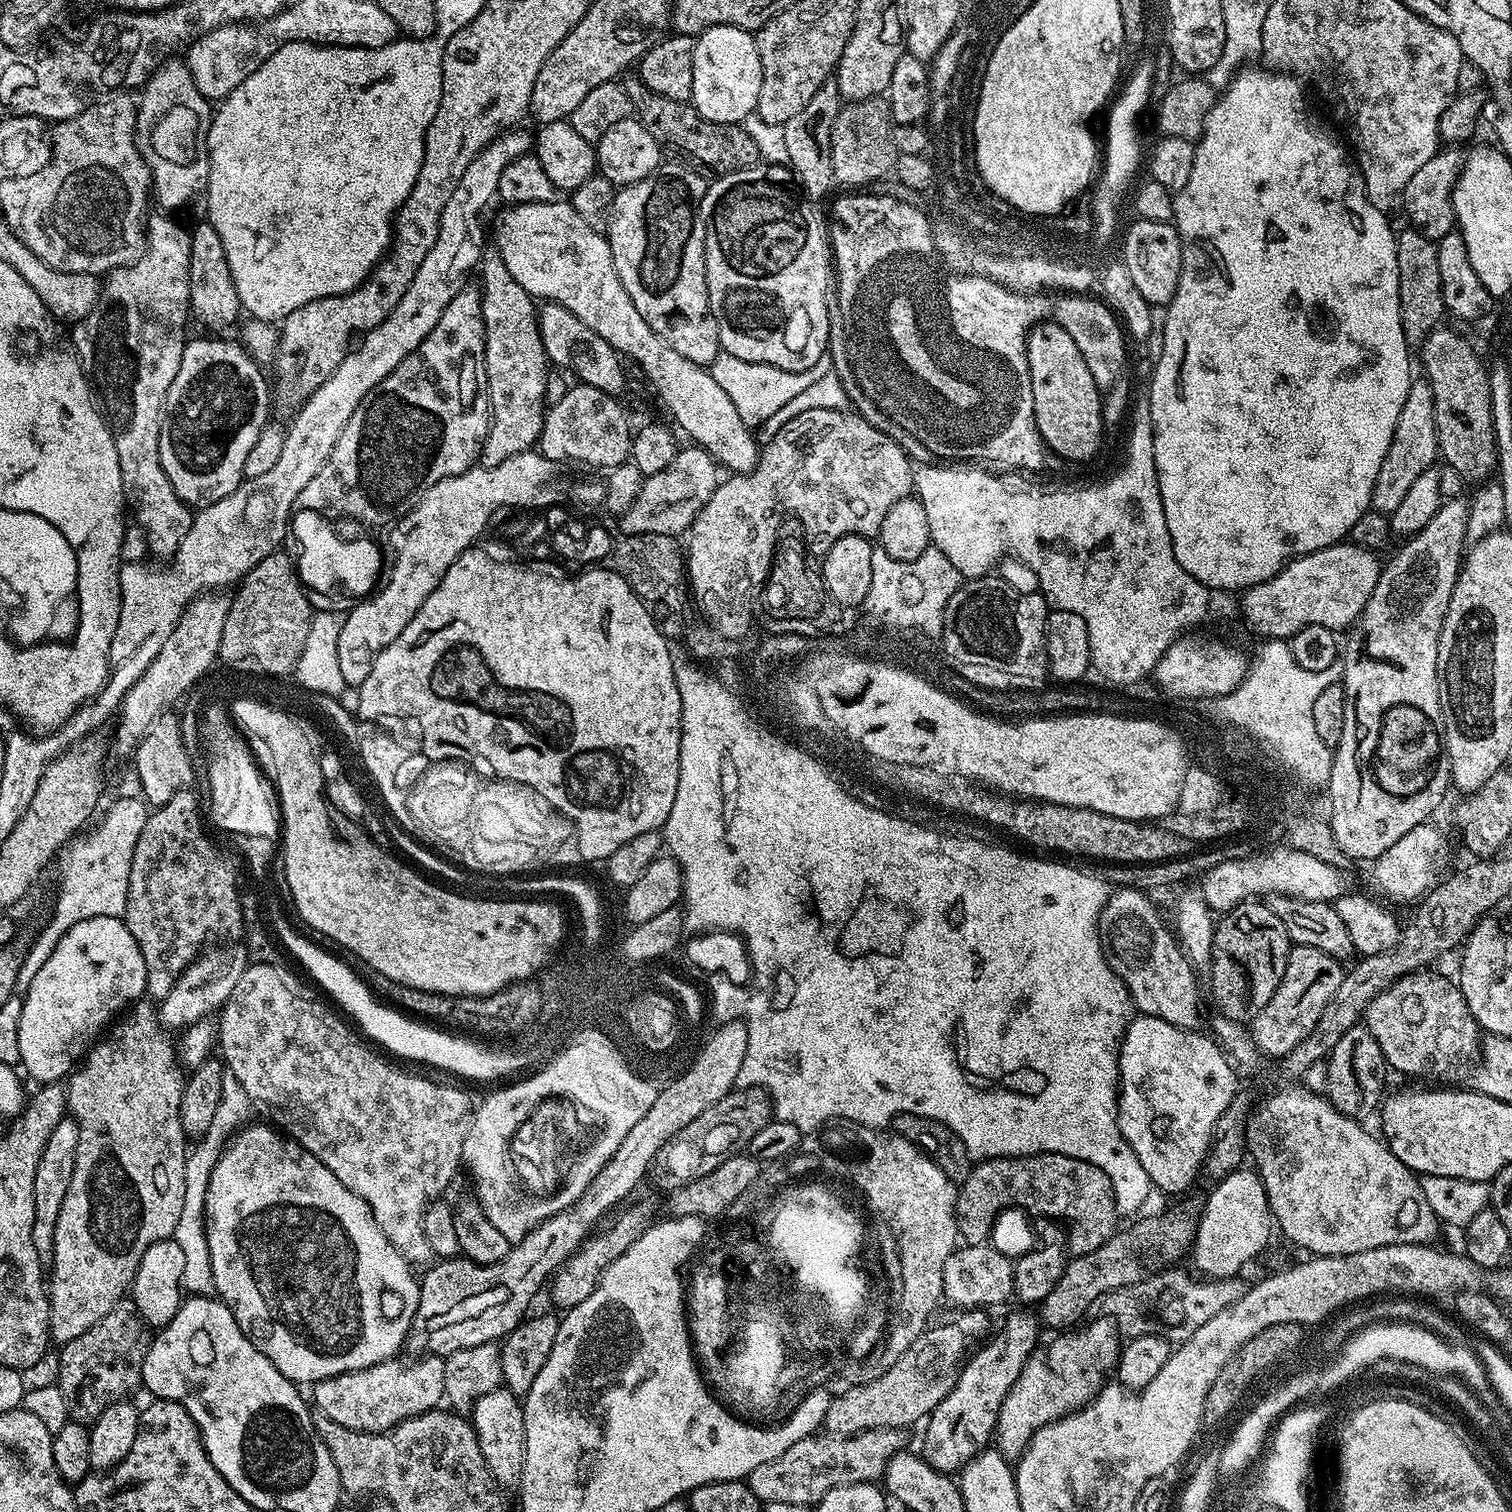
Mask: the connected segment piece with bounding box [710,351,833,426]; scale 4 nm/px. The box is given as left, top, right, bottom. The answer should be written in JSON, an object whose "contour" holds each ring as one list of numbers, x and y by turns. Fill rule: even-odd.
{"contour":[[721,351,710,365,710,371,714,382,718,382,718,386,722,386,722,390,730,396,730,402,734,402,738,418,742,418,746,425,759,426,766,422,766,418,770,418,770,414,782,410,782,406,786,406,790,398,802,394,802,390,807,390,813,382,826,378,826,374,833,371,833,363,831,355,826,354,818,358,818,362,810,366,810,370,791,372,769,364,742,362,742,358,734,358,734,354]]}

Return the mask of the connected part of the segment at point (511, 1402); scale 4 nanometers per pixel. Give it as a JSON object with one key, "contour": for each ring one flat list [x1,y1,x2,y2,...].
{"contour":[[507,1386,482,1394,482,1398,472,1404,470,1423,476,1431,478,1446,482,1446,482,1458,486,1458,486,1466,490,1466,490,1474,497,1485,504,1490,515,1489,520,1482,526,1450,526,1422,521,1397,515,1396]]}

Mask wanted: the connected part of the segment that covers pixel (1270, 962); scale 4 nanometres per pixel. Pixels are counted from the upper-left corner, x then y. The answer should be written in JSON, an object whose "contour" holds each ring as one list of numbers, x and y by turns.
{"contour":[[1244,901,1225,913,1213,929,1209,960,1212,998,1218,1014,1236,1024,1249,1025,1281,984,1291,947,1282,920,1267,903]]}

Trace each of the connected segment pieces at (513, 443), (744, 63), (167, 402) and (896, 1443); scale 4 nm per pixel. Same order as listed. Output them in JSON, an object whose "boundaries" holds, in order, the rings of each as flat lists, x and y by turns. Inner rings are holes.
{"boundaries":[[[499,254,485,255,479,272,478,287,484,319,484,369,490,405,488,437,484,439,479,463,489,468,498,466,498,462,506,462,506,458,514,454,529,451,539,441,546,411,544,391,550,361,542,346,534,298,514,282,514,274,510,274,506,262,502,262]],[[714,26,695,37,696,45,692,51,694,66,694,86,692,87,693,108,702,118,715,124,740,124,756,111,758,90,762,90,762,62,758,58,755,35,749,29,738,26]],[[188,340,184,345,182,362,178,366,178,374,174,374,174,382,170,382,168,396,164,399,164,418,160,421,160,457,162,458,162,470,166,470,166,478,174,486,178,498,189,506,203,506,213,504,228,495,238,487,245,479,244,467,246,458,249,457,250,450,254,449,254,444,258,440,259,432,264,425,269,423,268,404,270,408,270,384,264,381,261,365,257,364,239,343,231,344,228,340]],[[879,1428,856,1436,813,1434,794,1442,786,1454,778,1454,778,1458,758,1466,758,1470,746,1477,746,1483,750,1490,754,1490,756,1499,764,1504,792,1502,814,1506,838,1486,879,1481,890,1458,905,1447,904,1436,899,1428]]]}

